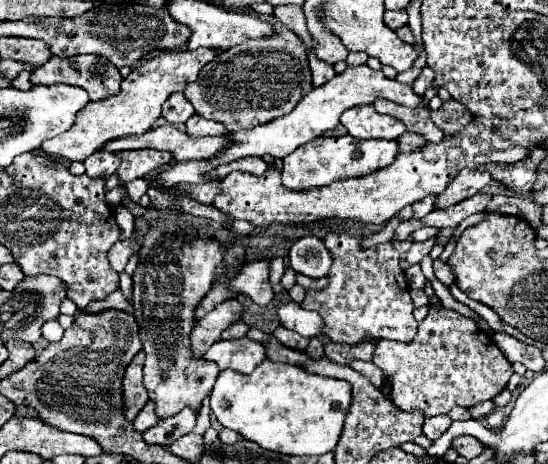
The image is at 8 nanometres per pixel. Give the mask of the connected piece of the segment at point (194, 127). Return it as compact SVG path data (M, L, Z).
M193 115L185 125L187 125L185 131L189 135L195 135L195 137L201 137L201 135L223 135L223 133L227 133L227 129L225 129L223 123L209 121L209 119L201 117L201 115Z

